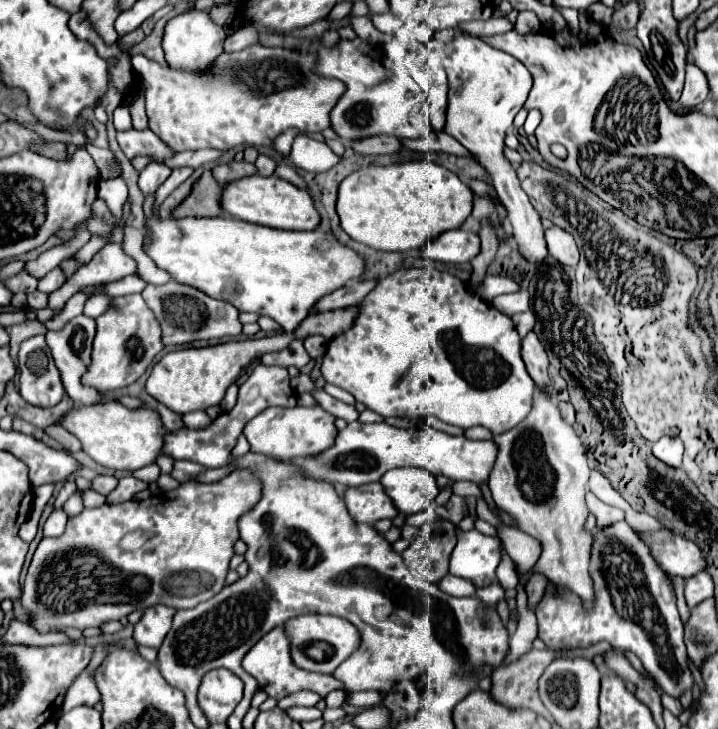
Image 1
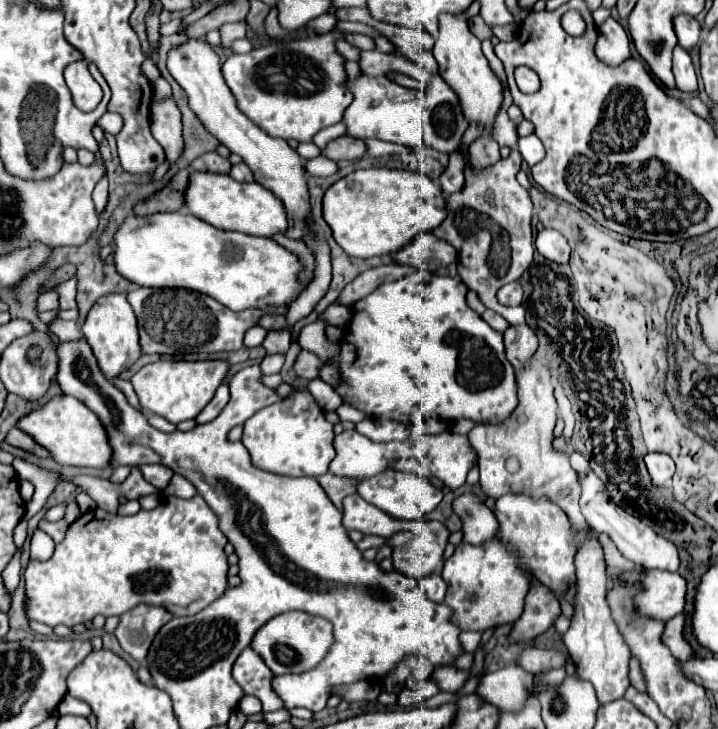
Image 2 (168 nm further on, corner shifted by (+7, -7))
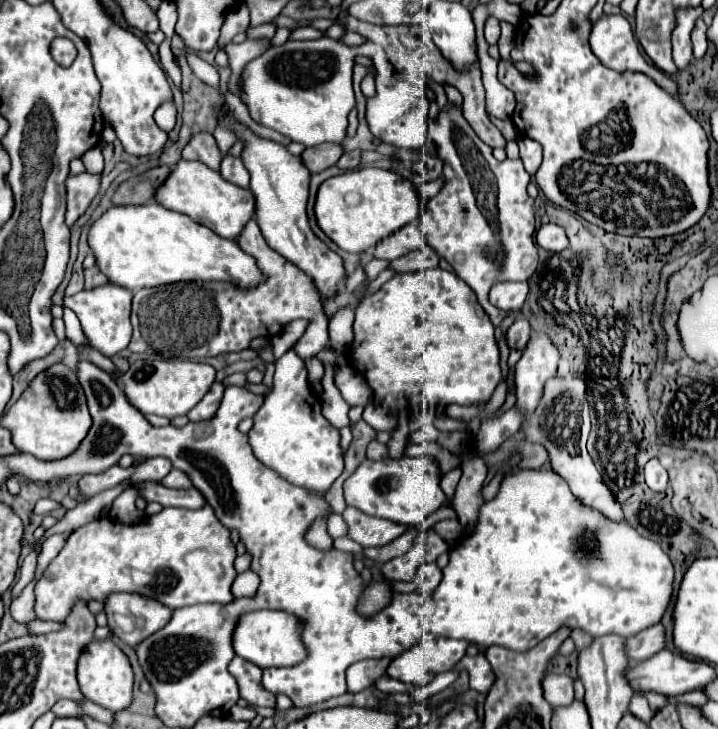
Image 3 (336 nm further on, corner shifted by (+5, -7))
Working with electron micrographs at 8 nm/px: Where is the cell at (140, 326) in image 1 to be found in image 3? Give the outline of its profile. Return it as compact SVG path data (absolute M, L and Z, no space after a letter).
M107 283L107 285L101 285L101 287L89 289L89 291L87 289L79 291L73 297L65 297L63 305L71 307L77 313L87 341L95 349L99 349L105 357L113 357L113 355L125 351L129 341L131 341L131 333L133 333L133 327L131 327L131 321L129 321L131 297L133 297L131 291L127 291L119 285Z

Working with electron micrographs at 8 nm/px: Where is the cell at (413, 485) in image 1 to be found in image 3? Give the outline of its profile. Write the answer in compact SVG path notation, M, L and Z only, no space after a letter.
M389 457L385 461L365 459L365 463L361 463L345 481L345 501L367 515L403 523L407 527L419 527L445 501L445 495L439 487L437 461L431 457Z

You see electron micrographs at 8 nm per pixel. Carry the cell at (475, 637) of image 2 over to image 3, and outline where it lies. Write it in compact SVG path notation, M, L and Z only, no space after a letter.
M425 639L419 645L407 649L403 655L395 657L387 667L387 675L391 679L399 679L403 683L419 683L425 673L443 673L455 667L465 653L469 643L461 639Z

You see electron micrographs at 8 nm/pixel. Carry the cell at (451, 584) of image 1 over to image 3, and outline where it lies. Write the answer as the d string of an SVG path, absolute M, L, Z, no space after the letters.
M425 563L423 567L419 567L417 571L417 577L421 581L421 589L427 591L427 593L433 593L441 581L441 569L435 565L435 563Z

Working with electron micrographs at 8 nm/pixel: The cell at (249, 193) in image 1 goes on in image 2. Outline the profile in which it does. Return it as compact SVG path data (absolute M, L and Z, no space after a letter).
M209 171L189 175L189 187L185 189L185 207L191 215L223 231L271 237L275 233L283 233L289 227L285 207L271 191L257 183L239 183L229 175L213 175Z

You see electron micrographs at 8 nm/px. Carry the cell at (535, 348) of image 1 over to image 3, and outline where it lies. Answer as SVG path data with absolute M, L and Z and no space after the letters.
M515 319L515 323L507 329L507 345L509 349L523 351L531 339L531 325L527 319Z

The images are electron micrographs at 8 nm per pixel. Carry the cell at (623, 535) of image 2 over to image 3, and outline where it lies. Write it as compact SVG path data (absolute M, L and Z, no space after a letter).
M549 379L543 393L543 403L539 403L537 411L531 415L531 419L525 423L527 439L537 441L547 447L549 459L553 463L553 471L559 473L573 495L587 507L597 509L601 515L615 523L623 523L625 515L621 505L617 503L615 495L609 491L609 487L603 483L601 473L597 471L593 459L589 457L585 443L591 429L589 421L589 399L587 399L587 385L583 379Z

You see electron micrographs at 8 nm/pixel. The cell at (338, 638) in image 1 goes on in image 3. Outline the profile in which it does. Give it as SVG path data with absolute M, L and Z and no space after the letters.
M251 611L239 619L239 627L235 629L235 653L261 669L265 667L293 667L299 665L303 659L307 659L307 647L301 639L303 633L303 623L299 617L289 615L285 611Z

